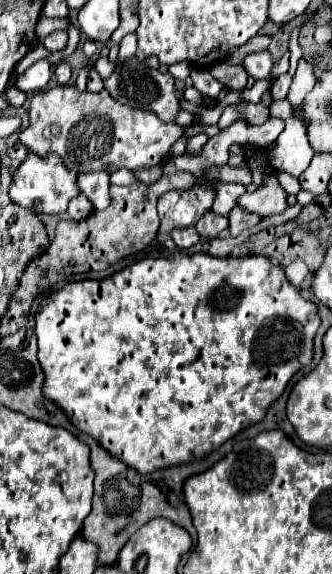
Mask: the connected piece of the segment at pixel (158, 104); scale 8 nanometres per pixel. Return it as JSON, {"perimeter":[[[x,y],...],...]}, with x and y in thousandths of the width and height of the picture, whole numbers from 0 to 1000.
{"perimeter":[[[389,99],[377,106],[346,110],[346,124],[310,138],[316,155],[334,159],[334,169],[352,172],[370,183],[389,186],[419,186],[419,190],[449,190],[461,193],[485,211],[521,211],[527,200],[545,193],[545,183],[527,166],[527,138],[515,127],[473,124],[437,113],[437,106],[419,106],[419,99]]]}

